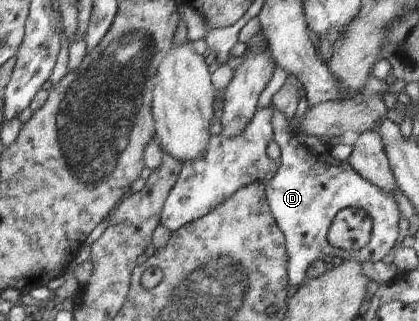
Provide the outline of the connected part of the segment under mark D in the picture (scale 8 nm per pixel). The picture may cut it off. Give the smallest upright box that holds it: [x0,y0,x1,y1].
[265,108,401,287]

